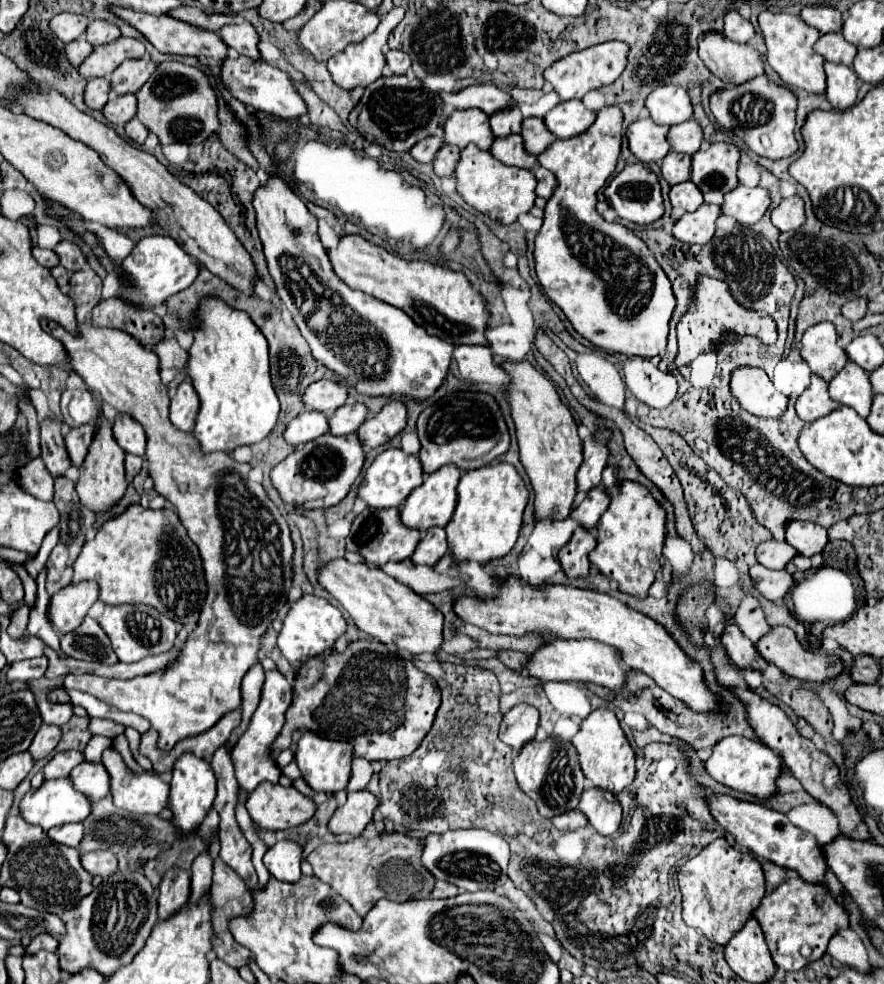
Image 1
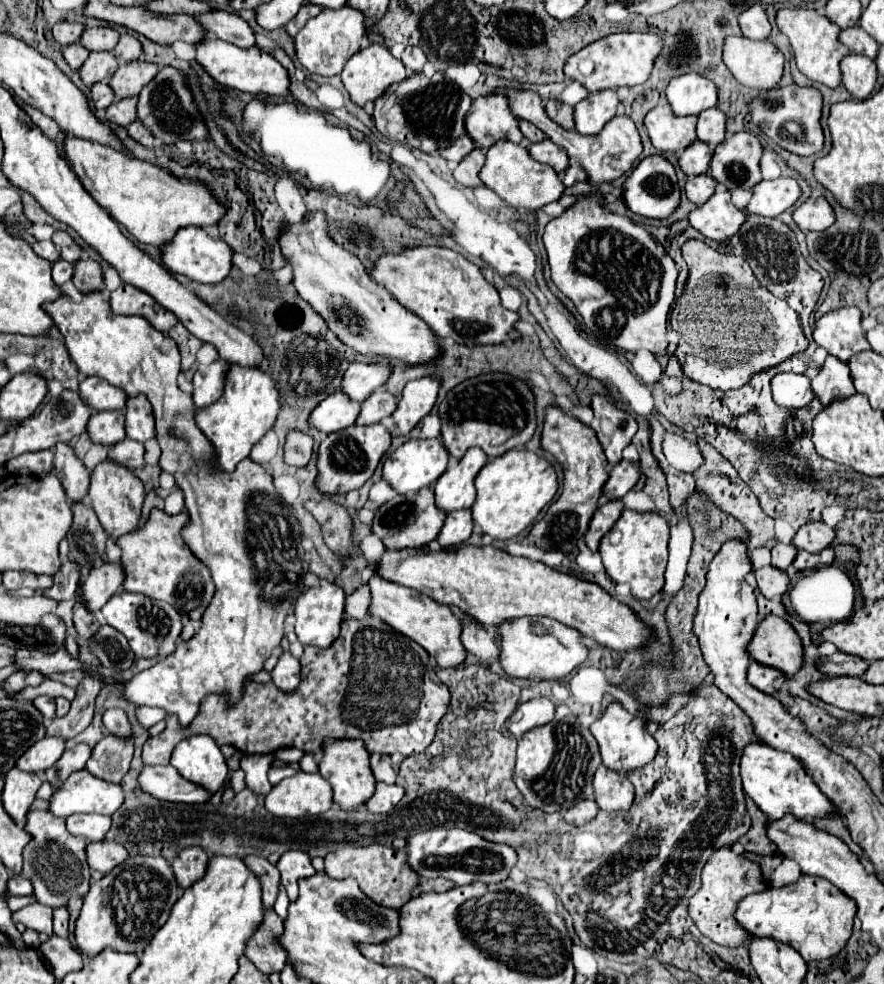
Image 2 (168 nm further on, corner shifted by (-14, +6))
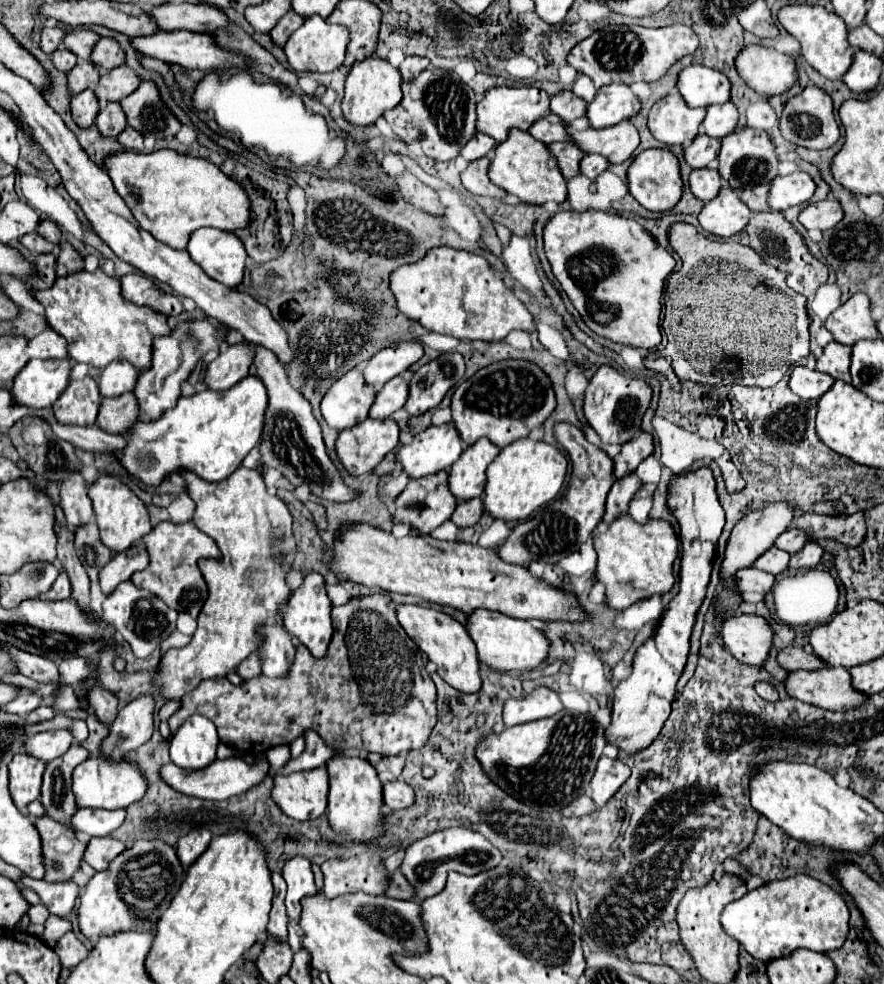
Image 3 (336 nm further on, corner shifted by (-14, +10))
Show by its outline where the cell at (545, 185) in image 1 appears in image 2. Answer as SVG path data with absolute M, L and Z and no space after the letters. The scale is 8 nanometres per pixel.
M570 160L570 166L566 168L564 176L562 176L562 184L564 186L574 186L578 182L584 182L586 180L586 172L578 166L576 160Z

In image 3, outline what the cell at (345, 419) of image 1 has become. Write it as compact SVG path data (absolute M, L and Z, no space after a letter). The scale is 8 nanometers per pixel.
M396 376L390 382L386 382L384 388L378 392L372 408L370 408L370 416L372 418L392 416L392 412L400 410L406 404L408 390L410 390L410 382L404 380L402 376Z

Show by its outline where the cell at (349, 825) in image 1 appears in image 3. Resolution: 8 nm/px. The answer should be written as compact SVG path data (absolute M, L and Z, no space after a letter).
M404 780L384 784L384 804L390 810L402 810L414 804L414 790Z

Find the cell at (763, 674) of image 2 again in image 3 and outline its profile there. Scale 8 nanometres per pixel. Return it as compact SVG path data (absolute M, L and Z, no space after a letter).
M758 682L758 684L756 684L756 692L758 692L758 696L764 698L766 702L776 702L776 700L780 700L776 688L774 688L772 684L768 684L768 682Z

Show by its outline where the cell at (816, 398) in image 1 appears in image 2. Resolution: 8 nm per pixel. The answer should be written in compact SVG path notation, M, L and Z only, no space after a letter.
M828 356L818 376L812 380L812 390L822 406L832 404L836 398L854 396L854 384L850 378L850 370L846 362L840 362L834 356Z

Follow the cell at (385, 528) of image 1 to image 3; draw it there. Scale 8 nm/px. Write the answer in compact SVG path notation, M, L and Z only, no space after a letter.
M442 470L442 472L436 472L434 476L410 480L410 484L396 498L394 520L408 522L422 534L430 534L434 528L438 528L442 522L446 522L452 516L452 512L456 510L456 504L458 500L454 498L454 494L450 494L450 488L448 488L448 472Z

